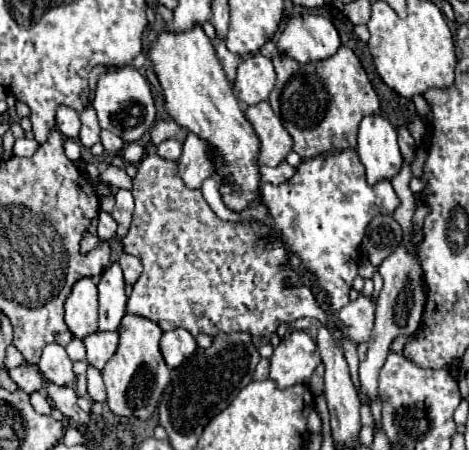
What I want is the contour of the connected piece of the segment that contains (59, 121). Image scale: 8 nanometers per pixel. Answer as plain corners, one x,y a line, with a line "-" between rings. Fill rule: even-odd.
60,106
58,112
56,112
56,126
58,126
58,130
66,138
78,140
78,134
80,134
80,116
78,116
76,110

